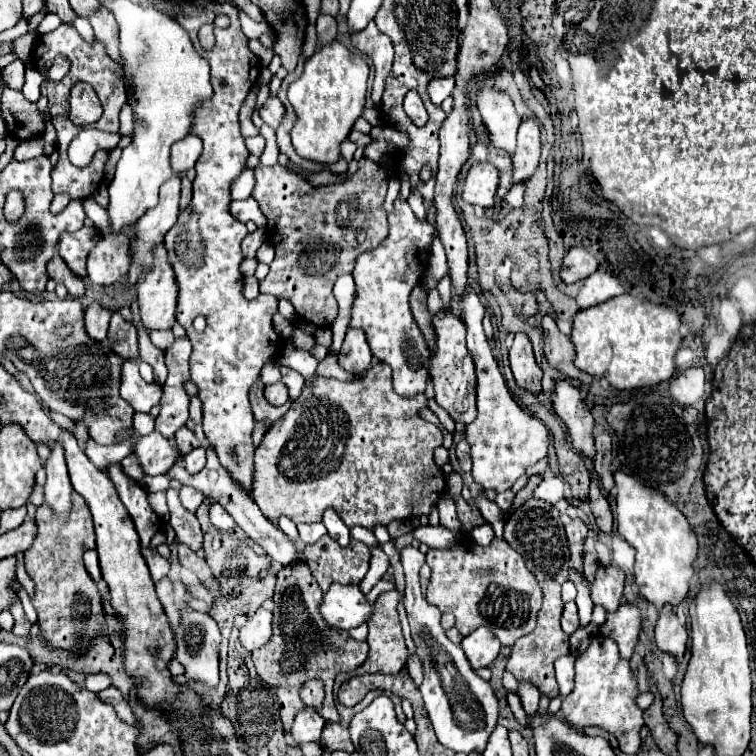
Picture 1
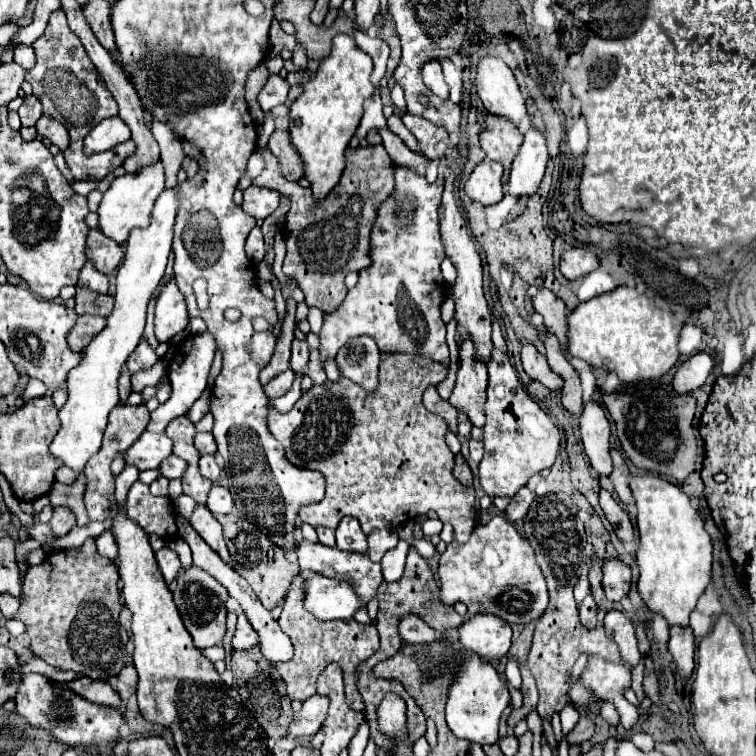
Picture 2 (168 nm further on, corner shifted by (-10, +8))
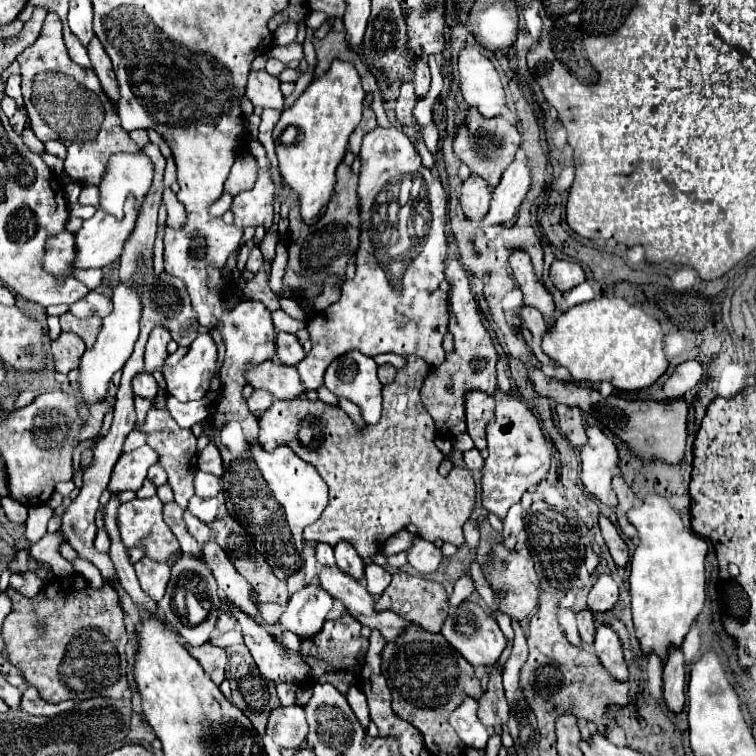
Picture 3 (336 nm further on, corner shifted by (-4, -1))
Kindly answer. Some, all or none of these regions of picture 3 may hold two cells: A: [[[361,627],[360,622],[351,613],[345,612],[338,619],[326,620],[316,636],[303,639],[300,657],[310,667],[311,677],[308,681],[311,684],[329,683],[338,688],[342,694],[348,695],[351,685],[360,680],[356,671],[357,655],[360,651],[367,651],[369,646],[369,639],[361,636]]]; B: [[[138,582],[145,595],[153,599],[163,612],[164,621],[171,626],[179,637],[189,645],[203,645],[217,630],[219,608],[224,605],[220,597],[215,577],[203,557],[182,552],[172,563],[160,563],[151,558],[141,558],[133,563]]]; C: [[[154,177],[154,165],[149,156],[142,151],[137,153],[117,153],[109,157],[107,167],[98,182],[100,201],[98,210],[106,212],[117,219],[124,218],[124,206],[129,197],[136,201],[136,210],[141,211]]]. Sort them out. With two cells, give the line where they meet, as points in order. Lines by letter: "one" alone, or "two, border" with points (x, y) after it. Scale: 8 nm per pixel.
A: one
B: two, border (170, 563), (169, 579), (164, 593), (156, 603)
C: one

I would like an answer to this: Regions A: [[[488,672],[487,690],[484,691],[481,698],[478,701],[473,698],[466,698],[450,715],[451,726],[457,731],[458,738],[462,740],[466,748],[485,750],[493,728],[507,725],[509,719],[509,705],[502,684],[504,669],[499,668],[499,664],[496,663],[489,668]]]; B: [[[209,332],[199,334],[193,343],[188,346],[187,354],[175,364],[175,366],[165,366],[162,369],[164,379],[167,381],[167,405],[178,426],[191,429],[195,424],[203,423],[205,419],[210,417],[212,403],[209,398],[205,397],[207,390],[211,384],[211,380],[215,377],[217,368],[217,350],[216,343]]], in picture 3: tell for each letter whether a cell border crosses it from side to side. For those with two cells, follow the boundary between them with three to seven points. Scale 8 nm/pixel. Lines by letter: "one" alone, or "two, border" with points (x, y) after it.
A: two, border (478, 701), (477, 717), (491, 730)
B: two, border (167, 396), (175, 396), (181, 401), (204, 397)

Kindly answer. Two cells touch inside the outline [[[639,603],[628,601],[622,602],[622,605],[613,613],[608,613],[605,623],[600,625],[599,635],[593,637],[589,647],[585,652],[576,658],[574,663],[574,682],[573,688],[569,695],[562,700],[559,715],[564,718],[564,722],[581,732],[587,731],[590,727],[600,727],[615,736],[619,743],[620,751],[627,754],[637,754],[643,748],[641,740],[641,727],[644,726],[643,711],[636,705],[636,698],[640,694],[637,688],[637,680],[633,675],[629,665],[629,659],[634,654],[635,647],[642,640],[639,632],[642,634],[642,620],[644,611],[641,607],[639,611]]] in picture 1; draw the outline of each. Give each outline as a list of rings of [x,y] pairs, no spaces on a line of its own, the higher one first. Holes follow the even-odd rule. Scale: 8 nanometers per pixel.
[[[623,600],[617,611],[608,613],[605,623],[600,625],[599,635],[614,641],[622,660],[631,659],[635,647],[642,640],[639,632],[643,633],[644,611],[642,607],[639,611],[637,606],[639,603]]]
[[[598,635],[590,642],[586,651],[576,658],[573,688],[562,700],[559,715],[572,729],[581,732],[600,727],[615,736],[620,751],[637,754],[643,748],[640,731],[644,720],[643,711],[635,703],[640,690],[630,661],[622,660],[617,645],[606,637]]]

